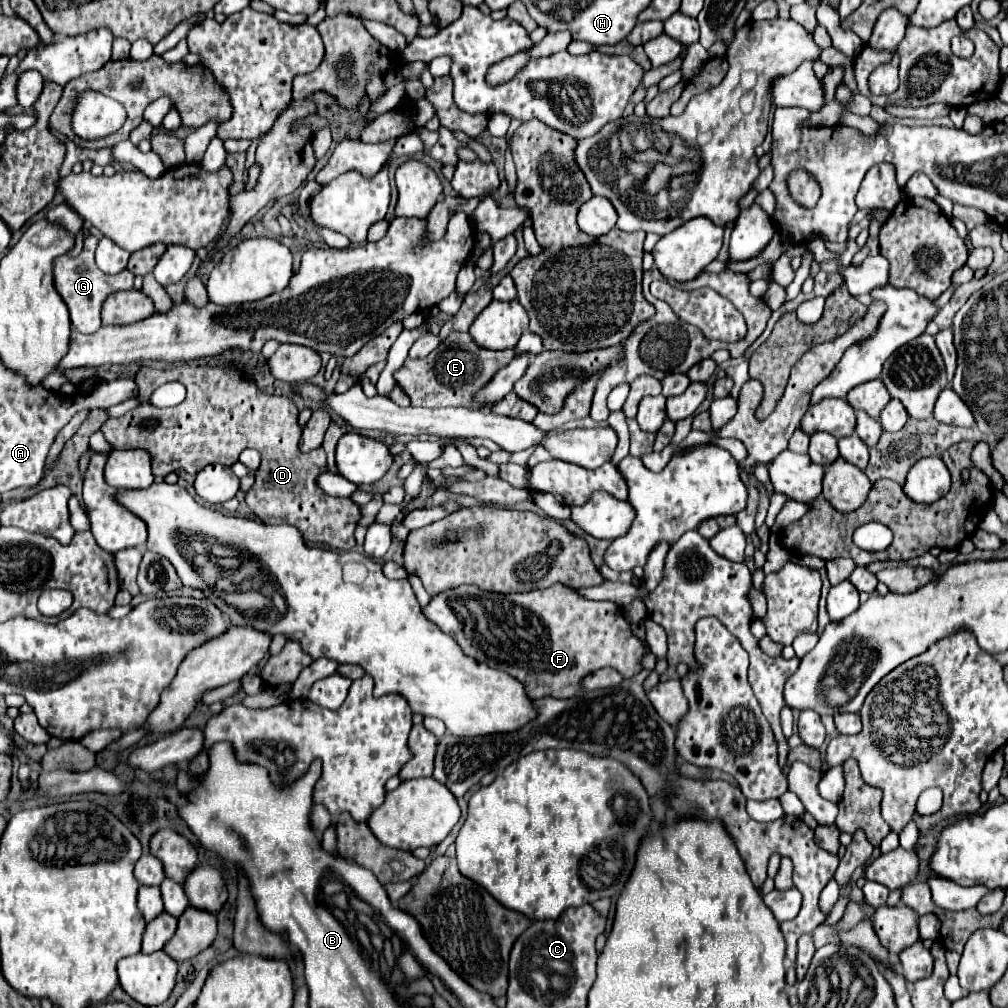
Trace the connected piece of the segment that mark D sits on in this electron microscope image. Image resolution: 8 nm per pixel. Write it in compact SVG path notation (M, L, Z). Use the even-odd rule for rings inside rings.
M142 366L136 374L136 384L138 384L138 406L126 412L118 420L106 420L102 424L104 438L112 448L116 450L126 450L126 448L146 448L152 454L152 472L154 476L166 476L176 470L184 470L188 474L198 474L204 466L218 462L224 466L232 466L238 460L238 454L244 448L256 448L262 454L262 464L258 468L256 484L254 488L246 494L246 504L250 510L264 522L264 524L290 524L300 530L306 542L314 544L328 544L330 548L336 550L352 550L356 546L354 538L354 528L360 520L360 510L358 504L354 504L350 498L336 498L324 494L316 484L314 478L326 468L326 454L322 448L314 450L312 454L302 454L298 450L298 438L302 434L298 426L298 408L294 402L286 396L268 396L266 392L258 390L252 382L244 380L236 370L230 368L210 368L210 366L176 366L168 370L154 370L148 366ZM150 380L158 380L160 384L166 382L180 382L186 386L188 394L182 404L174 408L154 408L150 404L150 394L154 390L154 384Z

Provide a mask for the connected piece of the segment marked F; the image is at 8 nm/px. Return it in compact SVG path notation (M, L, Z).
M462 584L432 596L422 612L444 634L450 634L468 656L508 672L522 682L530 700L546 696L570 698L580 690L580 680L586 674L604 666L616 668L624 678L636 676L642 670L642 658L650 652L648 644L630 630L630 624L624 620L618 604L586 600L584 596L578 596L574 588L570 590L570 586L564 584L552 584L550 588L526 594L484 594L476 586Z

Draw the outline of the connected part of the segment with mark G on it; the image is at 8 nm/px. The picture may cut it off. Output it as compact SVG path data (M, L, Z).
M86 236L84 238L84 250L80 252L80 256L76 256L76 258L58 256L58 260L54 260L54 286L70 310L72 328L78 332L96 332L102 324L100 310L102 310L104 300L112 292L130 290L132 280L134 280L134 274L130 270L124 270L116 276L108 276L98 268L95 262L95 251L98 243L99 239L96 236Z

